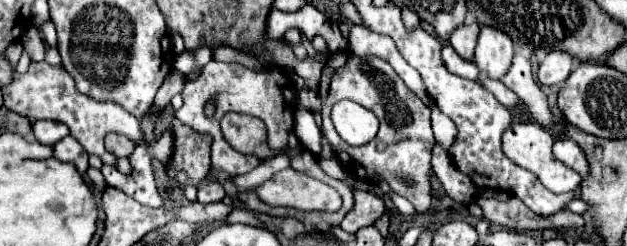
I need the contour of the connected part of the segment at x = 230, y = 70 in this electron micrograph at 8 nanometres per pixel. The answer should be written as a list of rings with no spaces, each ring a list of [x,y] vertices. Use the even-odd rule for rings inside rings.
[[[210,62],[204,66],[202,74],[198,80],[186,80],[184,90],[184,106],[174,110],[174,118],[178,118],[182,124],[210,134],[214,138],[212,144],[212,168],[224,170],[232,176],[238,174],[246,174],[250,170],[254,170],[260,160],[256,156],[244,156],[240,152],[236,152],[222,136],[220,132],[220,120],[226,112],[240,112],[240,114],[248,114],[248,116],[256,116],[260,118],[266,128],[268,128],[268,146],[270,148],[286,148],[286,138],[292,132],[292,120],[294,120],[294,110],[296,110],[296,94],[294,94],[294,86],[288,80],[288,76],[284,74],[282,68],[272,66],[266,68],[264,72],[256,72],[256,70],[248,70],[240,64],[224,64],[224,62]],[[206,102],[214,102],[216,110],[212,116],[204,114],[204,106]]]

